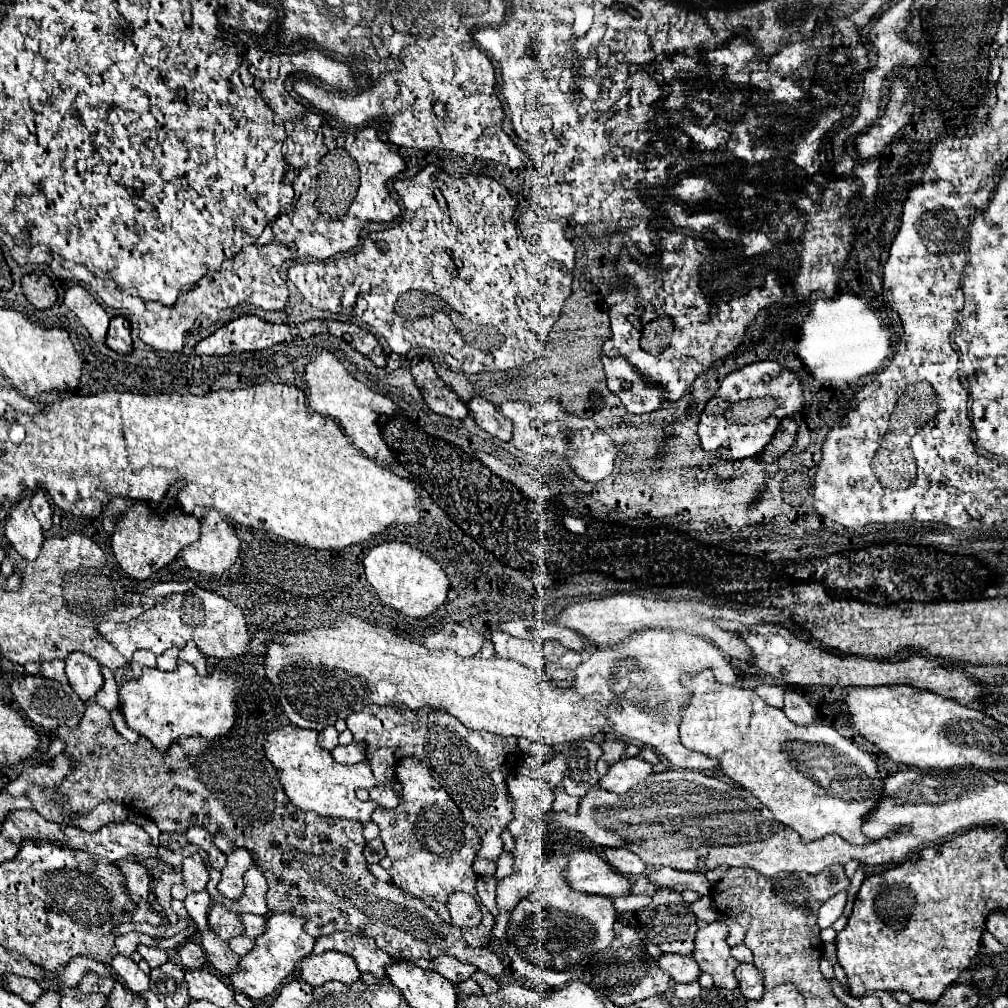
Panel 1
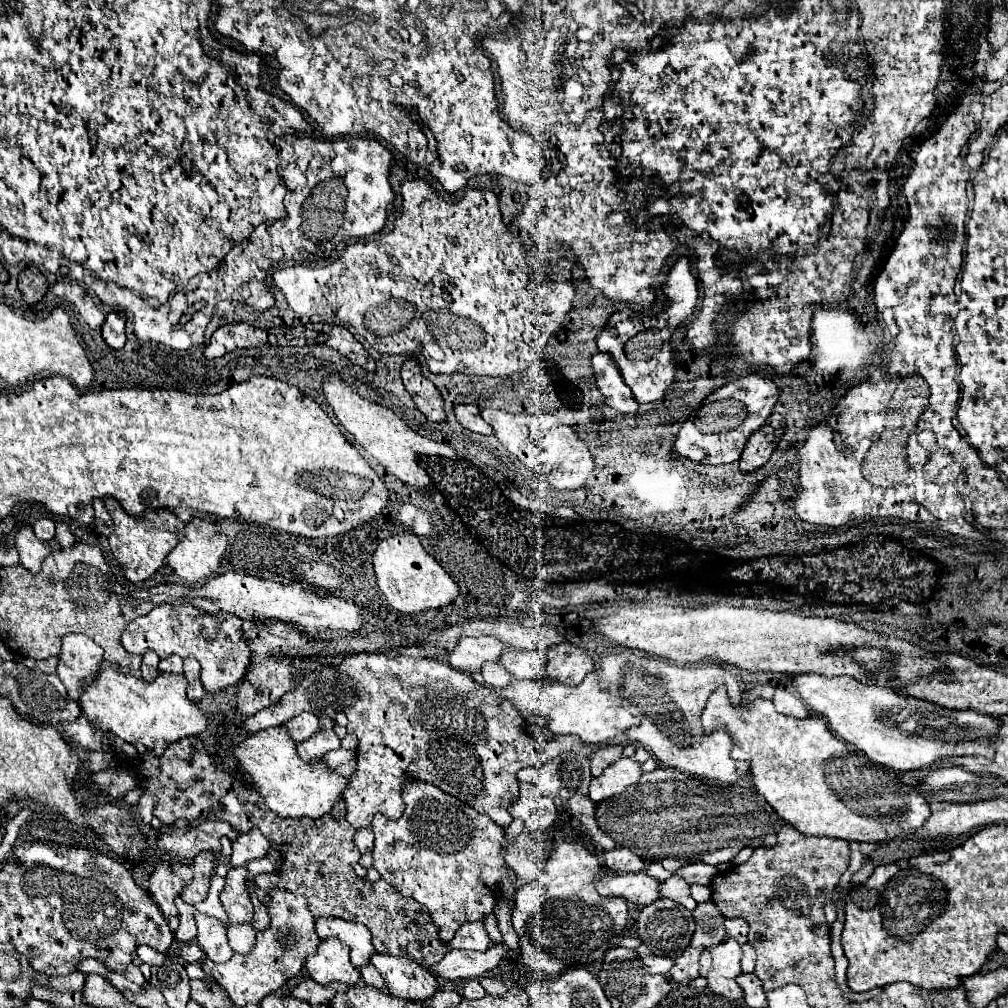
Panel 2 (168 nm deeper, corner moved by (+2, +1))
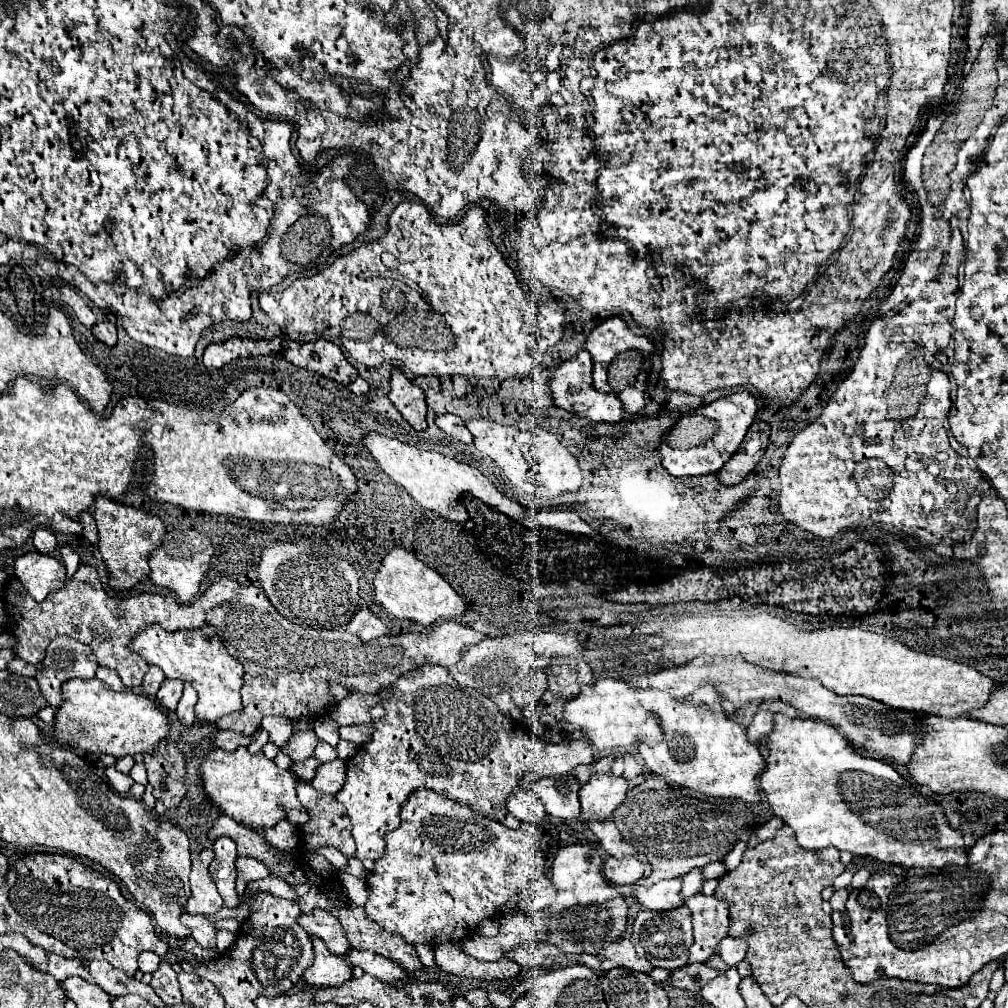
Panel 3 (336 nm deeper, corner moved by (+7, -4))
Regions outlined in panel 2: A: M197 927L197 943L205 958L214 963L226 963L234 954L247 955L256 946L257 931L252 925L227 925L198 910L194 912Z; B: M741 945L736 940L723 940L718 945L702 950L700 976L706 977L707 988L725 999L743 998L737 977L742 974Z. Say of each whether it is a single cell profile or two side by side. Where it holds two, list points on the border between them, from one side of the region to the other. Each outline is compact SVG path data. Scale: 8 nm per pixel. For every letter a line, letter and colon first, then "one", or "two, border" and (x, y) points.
A: two, border (227, 925), (226, 937), (229, 946), (235, 953)
B: one

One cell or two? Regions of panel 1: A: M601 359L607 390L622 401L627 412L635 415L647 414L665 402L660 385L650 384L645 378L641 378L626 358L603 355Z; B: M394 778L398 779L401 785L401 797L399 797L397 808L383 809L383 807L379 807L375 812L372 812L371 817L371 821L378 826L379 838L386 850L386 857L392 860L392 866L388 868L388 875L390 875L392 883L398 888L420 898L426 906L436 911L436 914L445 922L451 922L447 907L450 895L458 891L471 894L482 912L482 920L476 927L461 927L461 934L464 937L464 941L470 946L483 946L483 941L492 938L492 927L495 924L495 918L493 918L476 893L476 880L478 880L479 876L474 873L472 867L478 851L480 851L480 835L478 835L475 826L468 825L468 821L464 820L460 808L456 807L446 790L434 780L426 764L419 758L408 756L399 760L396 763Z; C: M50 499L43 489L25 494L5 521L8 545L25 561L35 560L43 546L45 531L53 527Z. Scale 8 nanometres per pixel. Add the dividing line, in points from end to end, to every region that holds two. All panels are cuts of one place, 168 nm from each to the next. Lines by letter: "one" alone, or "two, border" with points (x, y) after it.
A: one
B: one
C: two, border (31, 494), (30, 508), (44, 531)

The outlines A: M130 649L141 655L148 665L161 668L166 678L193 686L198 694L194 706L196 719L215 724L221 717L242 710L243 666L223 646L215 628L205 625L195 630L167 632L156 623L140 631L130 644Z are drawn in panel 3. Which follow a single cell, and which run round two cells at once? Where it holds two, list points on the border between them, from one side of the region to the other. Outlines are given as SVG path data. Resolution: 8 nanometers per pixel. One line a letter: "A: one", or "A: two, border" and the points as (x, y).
A: one

